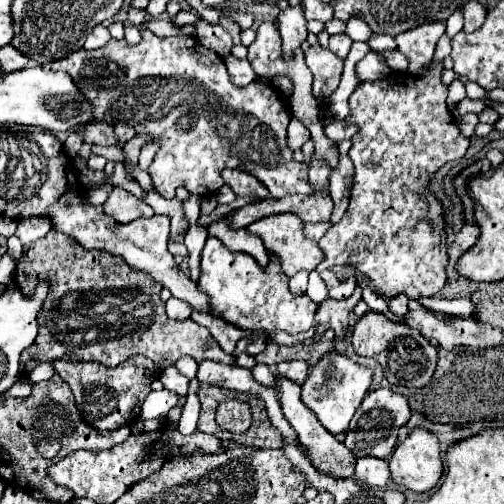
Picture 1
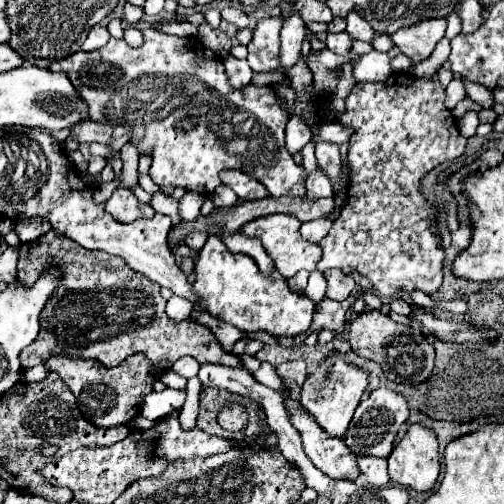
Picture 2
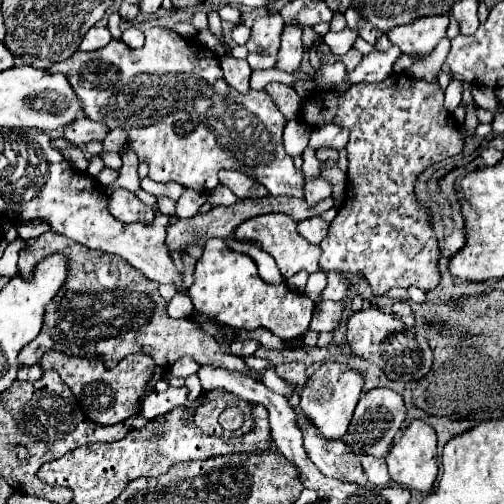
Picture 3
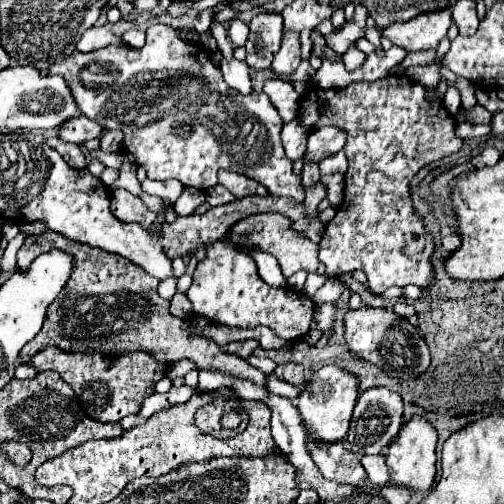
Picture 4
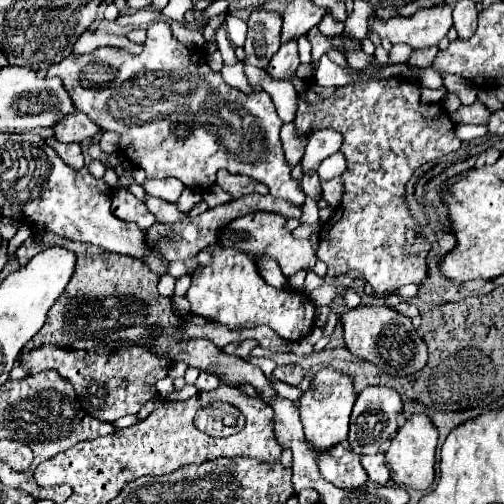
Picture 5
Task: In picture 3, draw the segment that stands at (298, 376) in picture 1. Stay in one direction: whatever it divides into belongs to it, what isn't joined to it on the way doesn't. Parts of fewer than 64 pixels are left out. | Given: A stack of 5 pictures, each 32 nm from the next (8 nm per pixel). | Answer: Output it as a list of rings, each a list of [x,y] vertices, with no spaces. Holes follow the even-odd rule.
[[[288,362],[288,364],[280,364],[280,366],[276,366],[276,374],[282,378],[282,380],[286,380],[288,384],[292,384],[292,386],[298,386],[298,388],[302,388],[304,384],[306,384],[306,366],[302,364],[302,362]]]

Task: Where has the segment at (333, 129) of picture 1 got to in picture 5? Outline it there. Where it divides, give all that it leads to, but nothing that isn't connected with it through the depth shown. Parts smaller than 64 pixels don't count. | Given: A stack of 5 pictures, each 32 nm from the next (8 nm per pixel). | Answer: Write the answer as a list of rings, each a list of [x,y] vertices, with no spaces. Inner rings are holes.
[[[322,130],[318,134],[312,134],[306,146],[306,154],[300,160],[302,172],[310,172],[310,170],[318,170],[320,162],[328,156],[332,156],[334,152],[338,152],[342,144],[342,134],[334,132],[334,130]]]

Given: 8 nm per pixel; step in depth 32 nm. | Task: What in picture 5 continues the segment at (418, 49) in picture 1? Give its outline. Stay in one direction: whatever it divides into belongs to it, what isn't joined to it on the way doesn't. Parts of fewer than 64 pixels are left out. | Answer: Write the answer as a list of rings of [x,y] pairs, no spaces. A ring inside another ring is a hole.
[[[446,2],[440,8],[420,8],[416,16],[396,16],[396,20],[376,20],[376,16],[372,16],[368,30],[380,38],[388,38],[392,44],[404,42],[412,48],[426,48],[438,46],[450,26],[452,4]]]

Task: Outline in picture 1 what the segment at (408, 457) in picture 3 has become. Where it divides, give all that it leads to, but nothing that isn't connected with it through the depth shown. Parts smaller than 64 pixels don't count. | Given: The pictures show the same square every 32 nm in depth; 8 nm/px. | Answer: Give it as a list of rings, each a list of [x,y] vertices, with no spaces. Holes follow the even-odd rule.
[[[416,426],[390,458],[390,476],[398,486],[414,492],[432,490],[442,474],[438,438]]]

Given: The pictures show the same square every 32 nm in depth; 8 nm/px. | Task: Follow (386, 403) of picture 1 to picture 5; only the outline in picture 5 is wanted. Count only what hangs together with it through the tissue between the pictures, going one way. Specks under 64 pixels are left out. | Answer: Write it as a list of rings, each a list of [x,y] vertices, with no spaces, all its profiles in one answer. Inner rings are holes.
[[[368,386],[364,388],[354,404],[352,416],[350,416],[350,446],[356,454],[376,454],[380,450],[380,444],[388,440],[396,430],[396,416],[402,410],[400,394],[394,388],[388,386]]]

